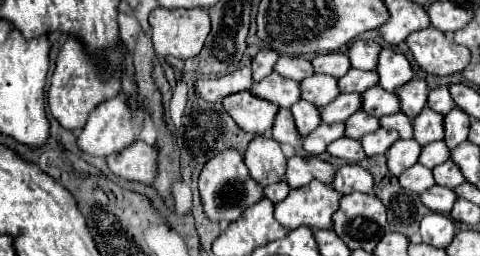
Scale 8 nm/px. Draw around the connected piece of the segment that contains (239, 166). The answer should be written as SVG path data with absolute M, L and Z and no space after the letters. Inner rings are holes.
M223 151L205 163L205 167L199 175L199 193L201 193L205 215L211 221L231 223L231 221L237 221L237 217L241 217L241 213L245 213L245 209L249 205L257 203L263 197L263 187L259 187L249 177L243 157L237 151Z

